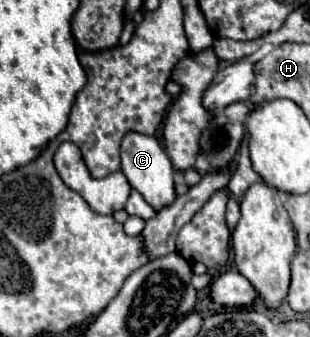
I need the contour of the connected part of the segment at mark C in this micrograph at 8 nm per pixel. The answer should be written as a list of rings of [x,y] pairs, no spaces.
[[[129,131],[121,141],[121,171],[129,179],[131,187],[135,187],[145,197],[145,201],[157,211],[161,207],[171,205],[173,199],[177,197],[173,187],[173,165],[155,137]]]

